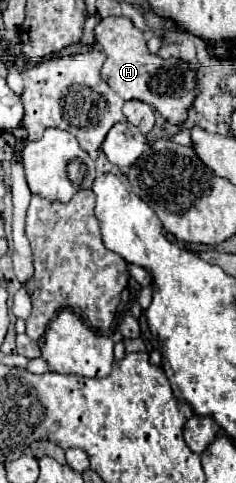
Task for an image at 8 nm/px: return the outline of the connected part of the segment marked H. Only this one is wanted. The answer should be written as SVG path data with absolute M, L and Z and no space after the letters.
M127 17L101 19L95 25L95 39L103 47L103 53L107 55L101 69L101 77L121 99L145 101L175 125L187 119L187 109L193 105L197 89L195 85L185 85L185 73L181 61L149 55L143 33Z

